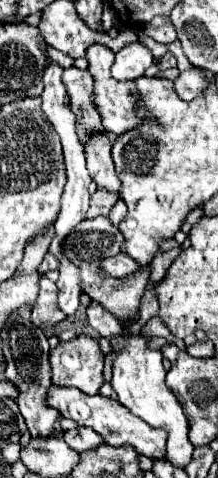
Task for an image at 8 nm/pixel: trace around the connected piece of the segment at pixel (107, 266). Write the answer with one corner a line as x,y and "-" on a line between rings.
118,253
118,255
102,261
102,273
106,277
126,277
136,271
138,271
138,263
132,257
128,257
126,253

